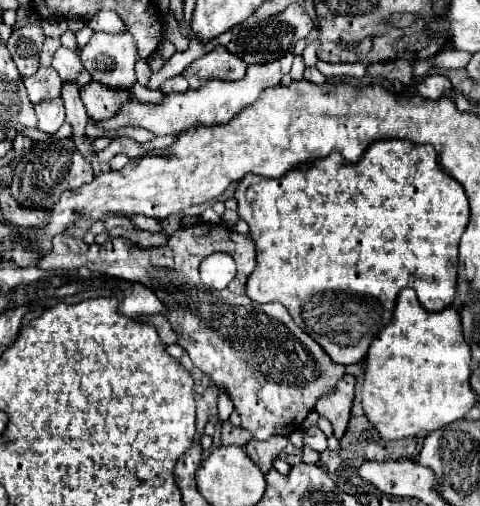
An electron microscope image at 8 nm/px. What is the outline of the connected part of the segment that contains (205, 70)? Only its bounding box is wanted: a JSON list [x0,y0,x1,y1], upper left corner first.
[183,45,247,89]

